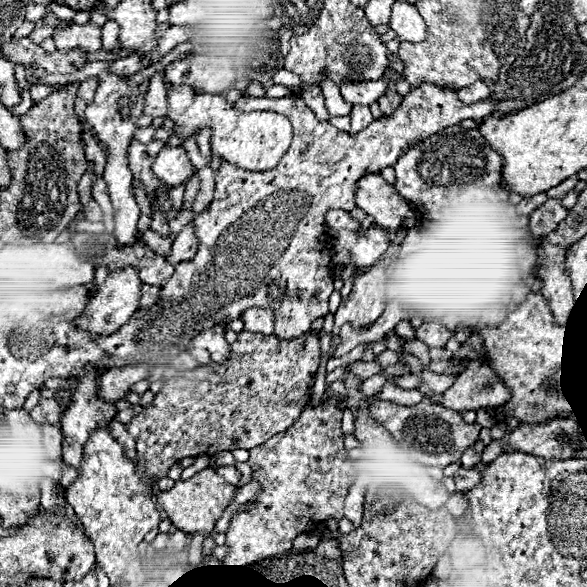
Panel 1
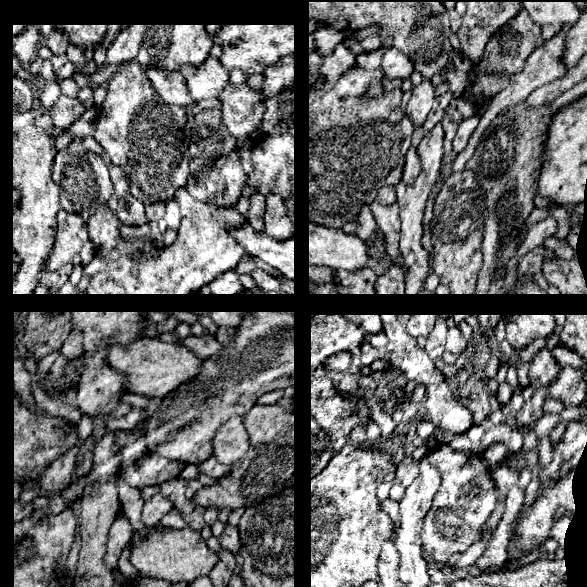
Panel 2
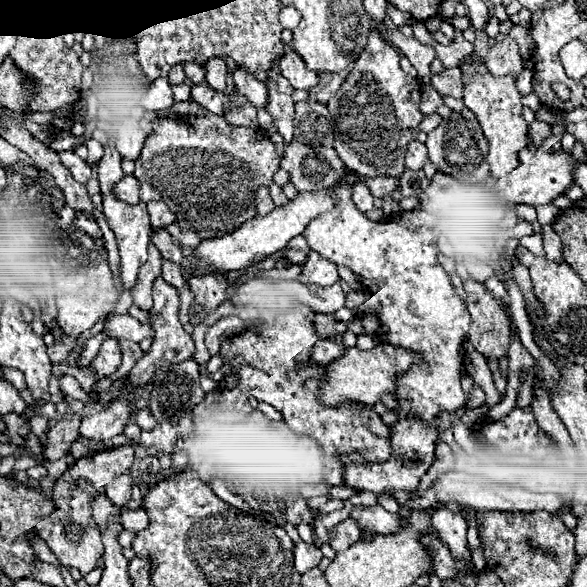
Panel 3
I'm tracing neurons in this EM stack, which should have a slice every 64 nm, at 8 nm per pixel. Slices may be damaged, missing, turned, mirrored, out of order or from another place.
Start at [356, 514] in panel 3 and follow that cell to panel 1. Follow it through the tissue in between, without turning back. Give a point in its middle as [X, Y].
[89, 412]

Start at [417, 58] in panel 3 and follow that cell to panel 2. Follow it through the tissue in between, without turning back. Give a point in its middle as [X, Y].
[127, 45]

